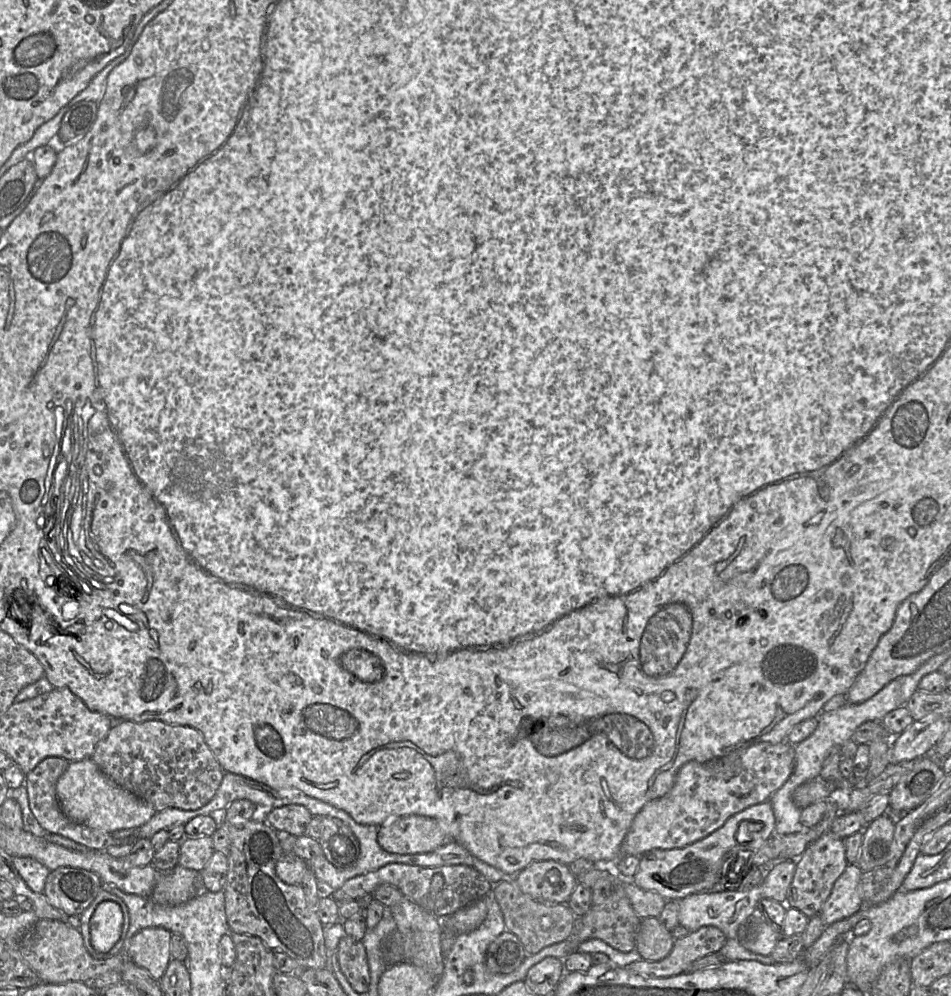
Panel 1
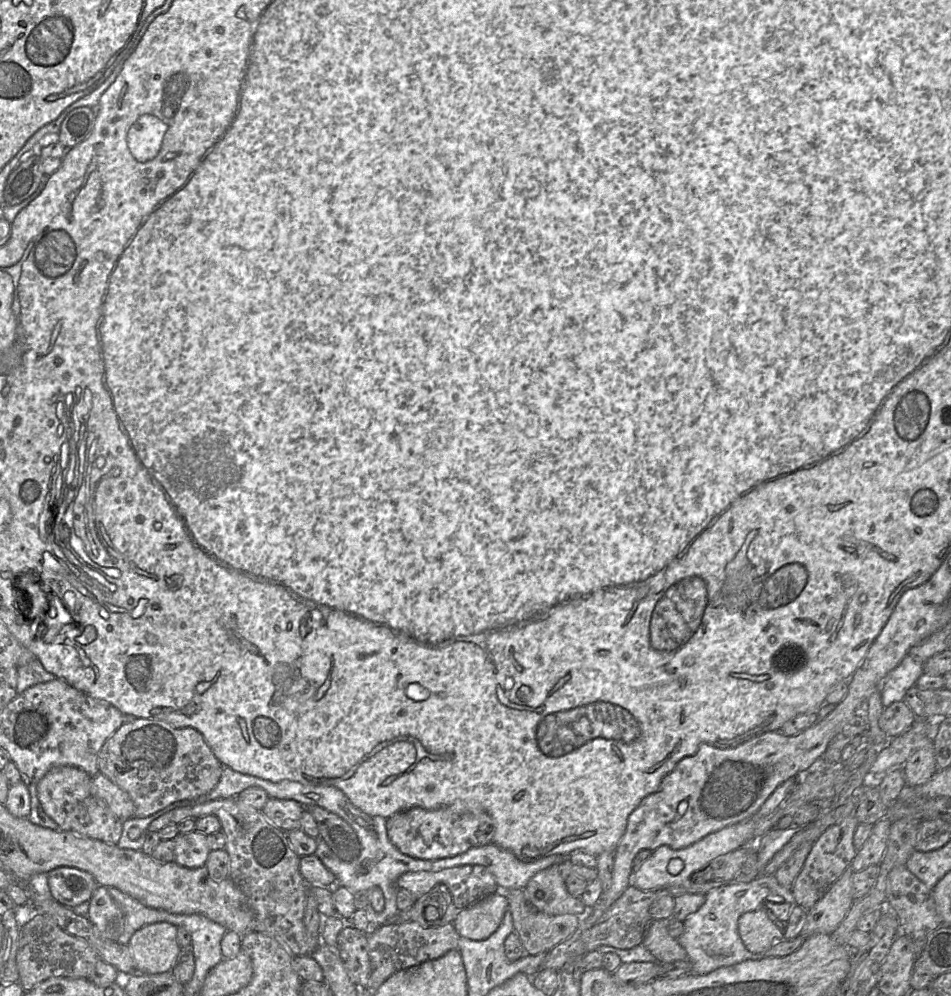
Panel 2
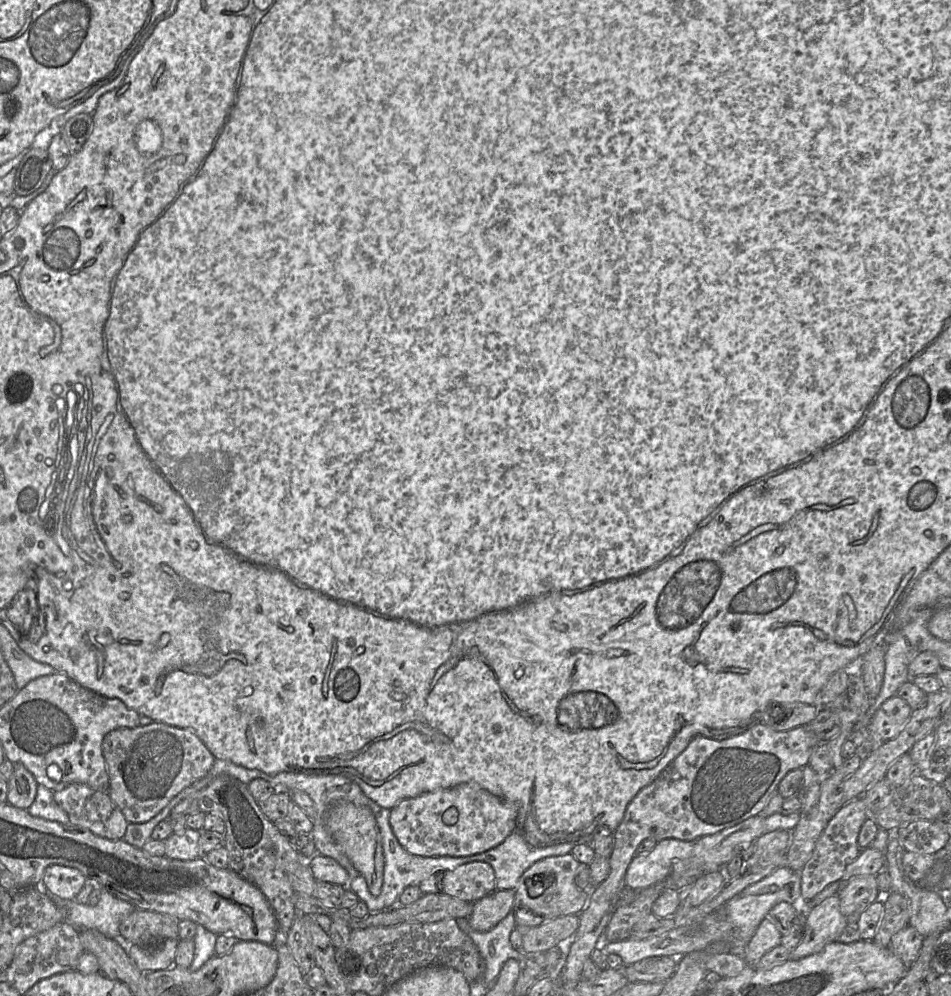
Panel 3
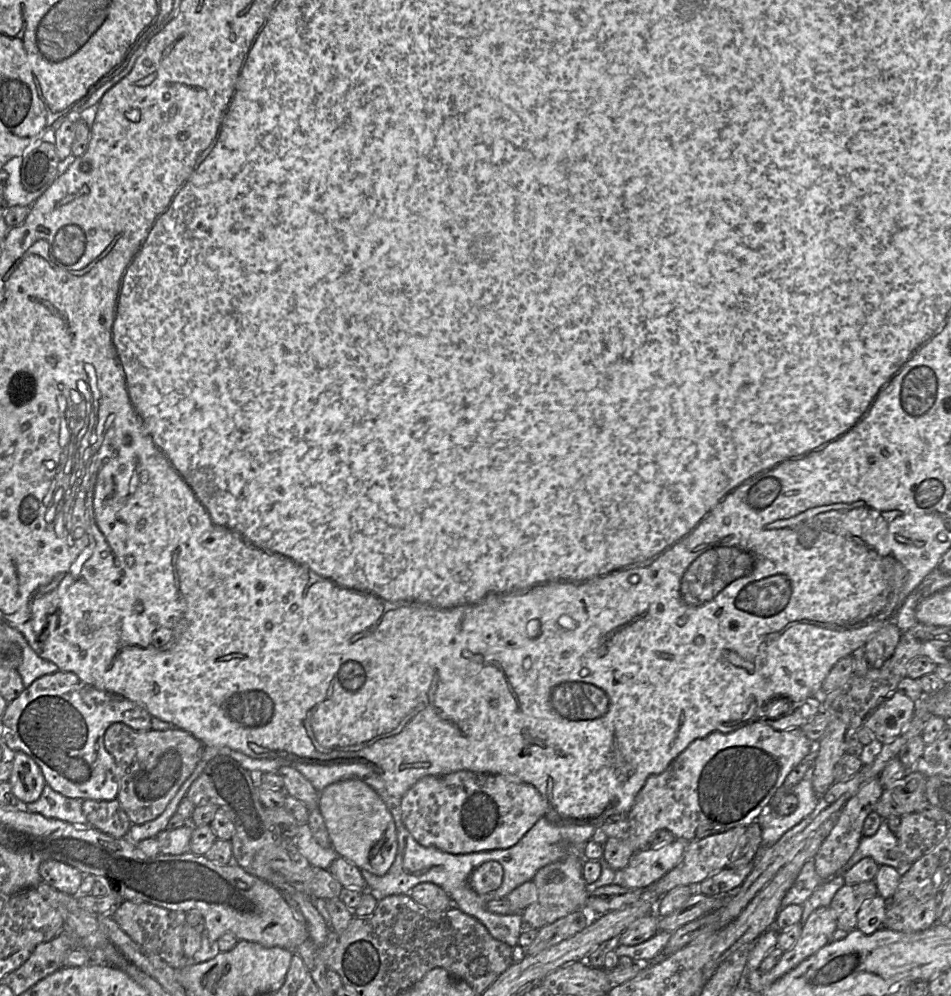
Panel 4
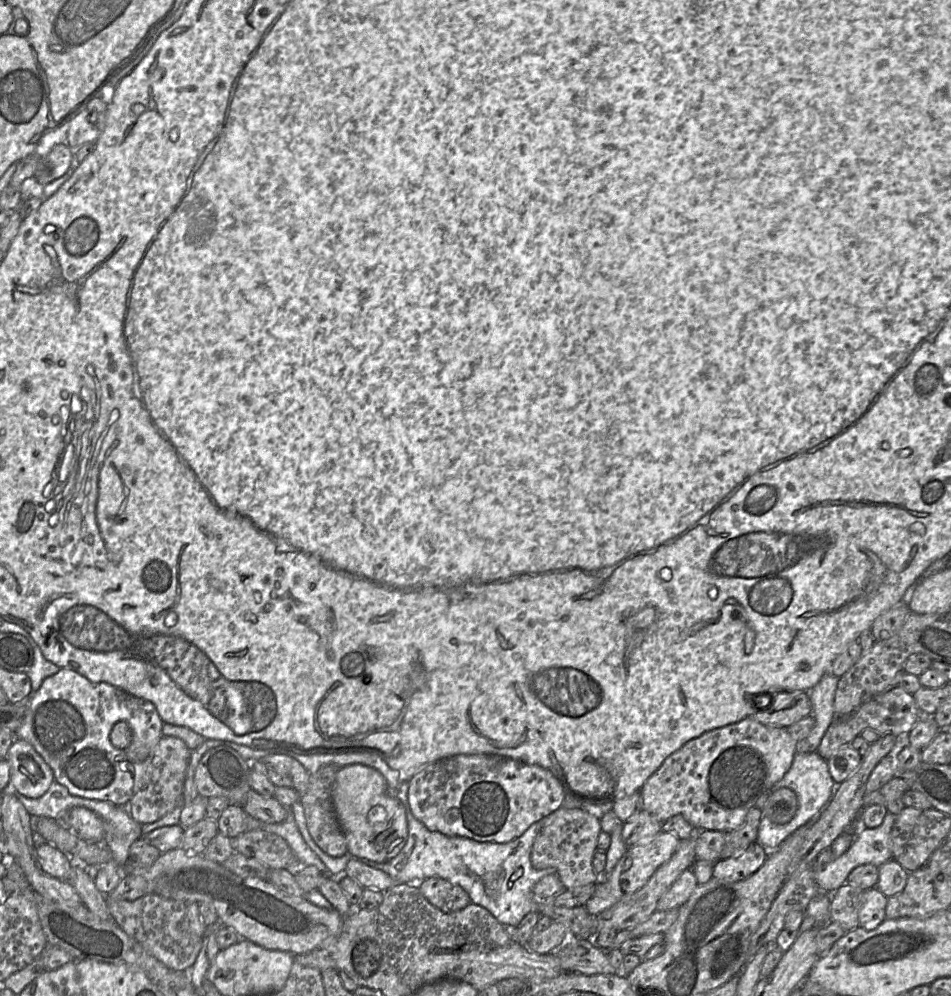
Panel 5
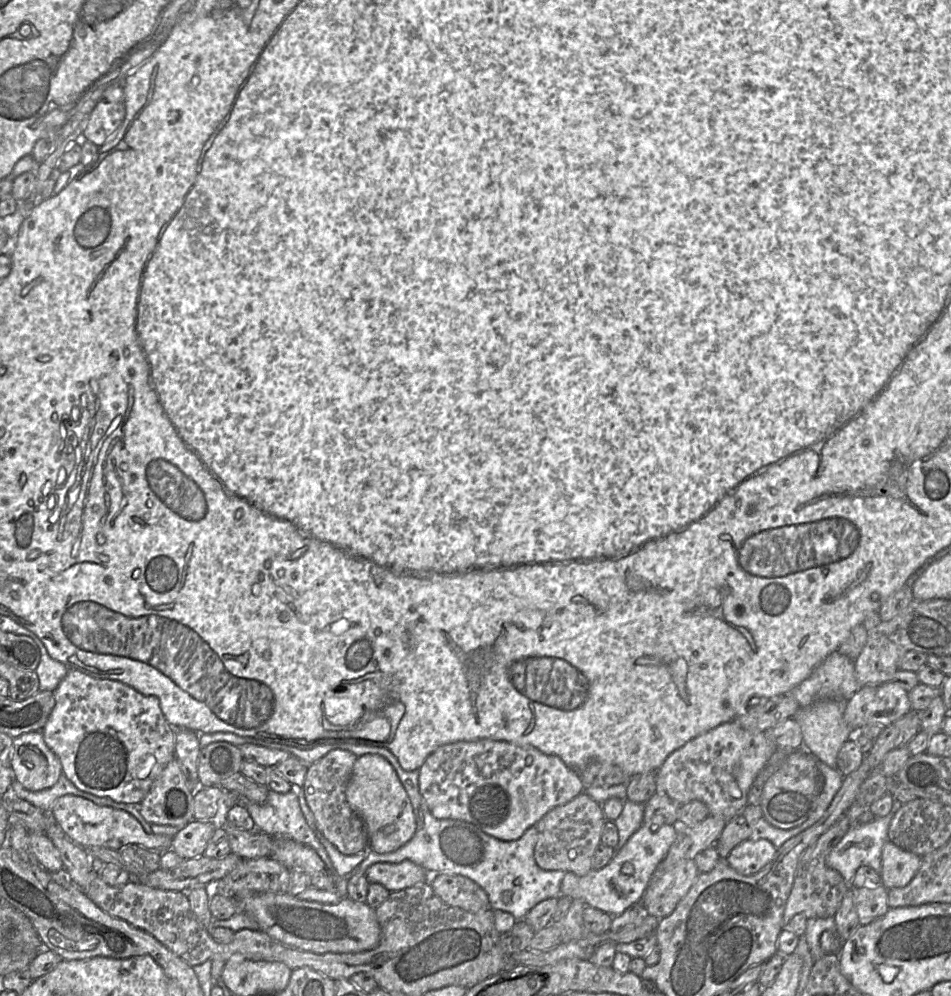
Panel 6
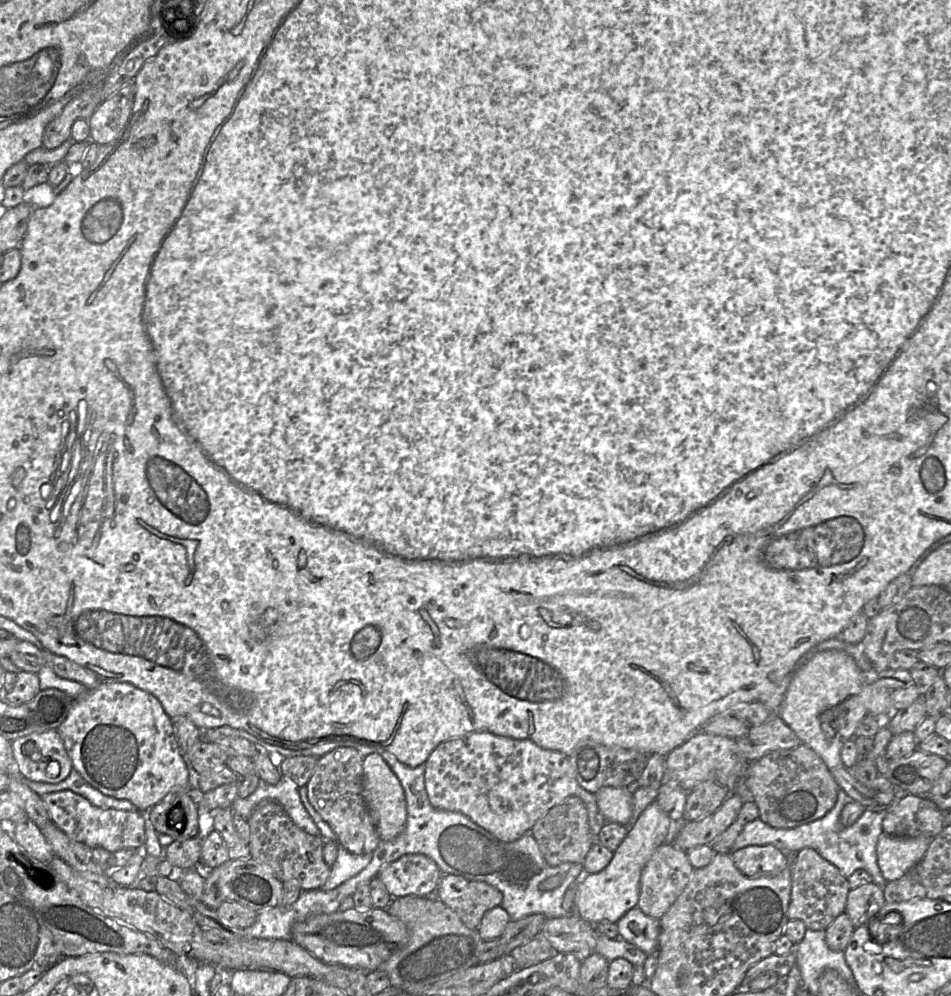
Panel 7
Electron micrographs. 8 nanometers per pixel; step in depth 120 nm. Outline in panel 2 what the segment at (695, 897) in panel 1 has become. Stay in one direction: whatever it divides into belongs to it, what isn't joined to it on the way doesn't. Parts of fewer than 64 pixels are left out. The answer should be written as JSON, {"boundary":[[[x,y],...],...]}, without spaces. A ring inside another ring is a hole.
{"boundary":[[[774,874],[760,875],[748,883],[728,883],[705,894],[704,904],[686,917],[683,921],[684,931],[677,938],[692,963],[691,974],[707,974],[718,968],[732,966],[746,960],[765,958],[764,954],[751,953],[745,947],[738,933],[738,920],[747,912],[762,909],[769,895],[774,895],[771,898],[772,902],[786,901],[794,904],[791,889],[780,886]]]}

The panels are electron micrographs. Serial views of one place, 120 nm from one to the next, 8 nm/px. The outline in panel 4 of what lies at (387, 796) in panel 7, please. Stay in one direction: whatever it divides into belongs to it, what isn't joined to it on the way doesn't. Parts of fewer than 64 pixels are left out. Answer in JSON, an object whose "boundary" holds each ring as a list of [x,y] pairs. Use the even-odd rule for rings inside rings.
{"boundary":[[[358,779],[330,784],[320,793],[319,809],[332,848],[340,857],[377,876],[388,872],[397,854],[397,829],[391,812],[372,787]]]}

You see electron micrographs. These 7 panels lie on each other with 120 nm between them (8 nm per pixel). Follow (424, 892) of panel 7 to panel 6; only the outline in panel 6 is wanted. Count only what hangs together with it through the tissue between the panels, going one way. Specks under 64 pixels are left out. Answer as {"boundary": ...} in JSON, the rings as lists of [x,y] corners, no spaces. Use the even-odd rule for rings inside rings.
{"boundary":[[[405,860],[397,864],[375,863],[365,872],[369,884],[377,883],[395,892],[429,882],[431,874],[415,863]]]}

